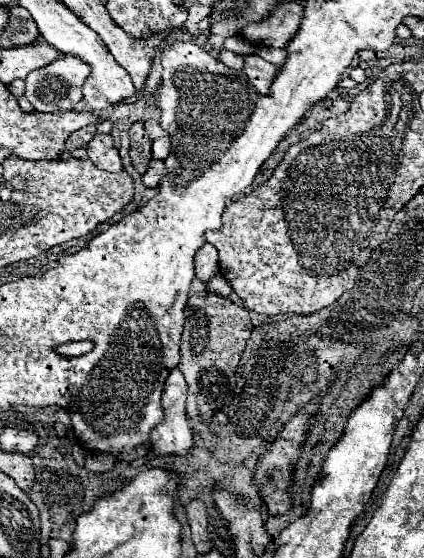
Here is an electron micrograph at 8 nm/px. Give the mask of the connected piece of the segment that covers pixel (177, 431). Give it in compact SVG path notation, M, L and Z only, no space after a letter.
M172 369L166 379L162 405L164 405L164 421L156 425L152 431L152 439L150 439L152 449L156 455L188 457L194 447L194 441L184 411L186 381L178 369Z

